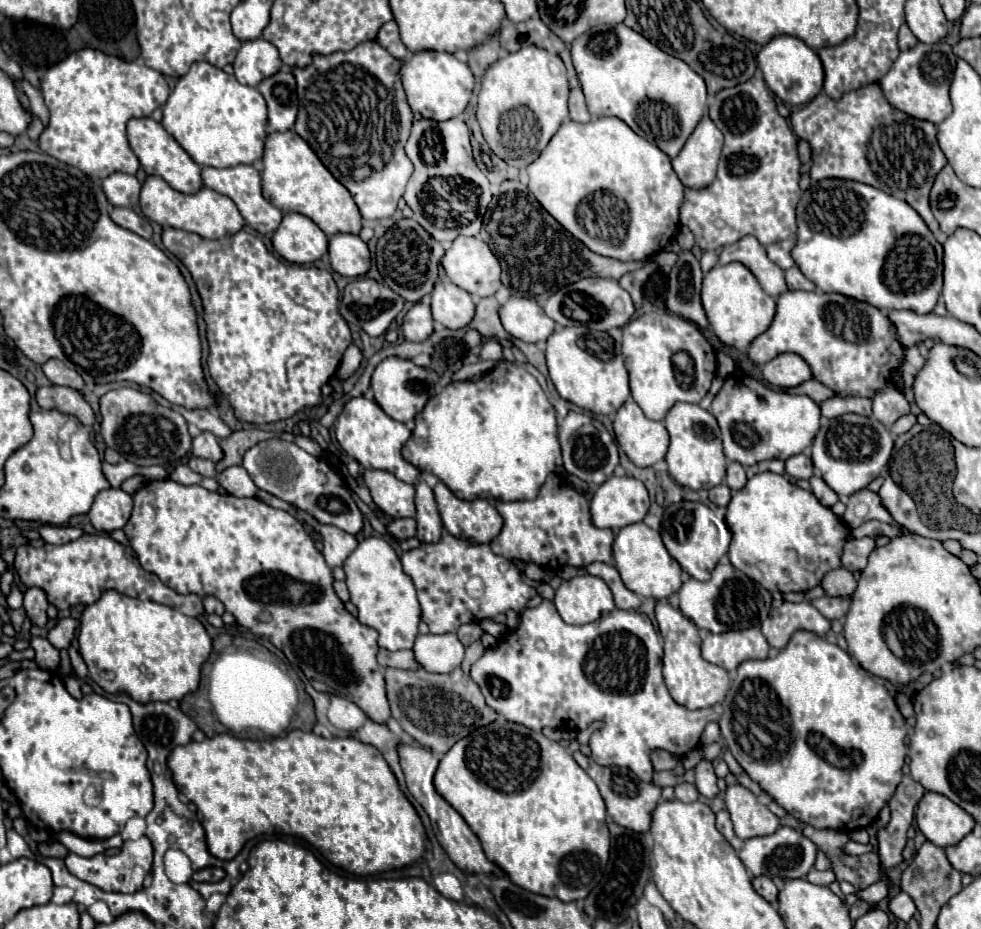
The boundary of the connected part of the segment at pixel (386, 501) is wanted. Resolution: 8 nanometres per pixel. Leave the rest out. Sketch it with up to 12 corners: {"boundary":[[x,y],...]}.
{"boundary":[[388,471],[362,473],[390,517],[414,517],[414,485]]}

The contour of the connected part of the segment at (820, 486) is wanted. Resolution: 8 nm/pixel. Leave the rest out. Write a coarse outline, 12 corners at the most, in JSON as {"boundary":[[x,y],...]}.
{"boundary":[[812,477],[810,487],[824,507],[832,507],[838,495],[824,483]]}

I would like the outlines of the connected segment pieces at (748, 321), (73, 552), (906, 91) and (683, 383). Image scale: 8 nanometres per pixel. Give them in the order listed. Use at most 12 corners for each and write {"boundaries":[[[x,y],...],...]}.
{"boundaries":[[[740,263],[704,275],[702,305],[724,345],[746,349],[776,311]],[[108,535],[16,549],[26,587],[62,611],[104,591],[204,613]],[[902,51],[878,81],[888,103],[938,125],[952,113],[956,55]],[[648,313],[622,331],[648,419],[700,403],[716,355],[696,325]]]}

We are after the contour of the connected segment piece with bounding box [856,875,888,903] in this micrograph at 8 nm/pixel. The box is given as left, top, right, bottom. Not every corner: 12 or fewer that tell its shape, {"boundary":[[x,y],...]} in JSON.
{"boundary":[[886,875],[876,885],[856,891],[866,903],[878,903],[888,897]]}

